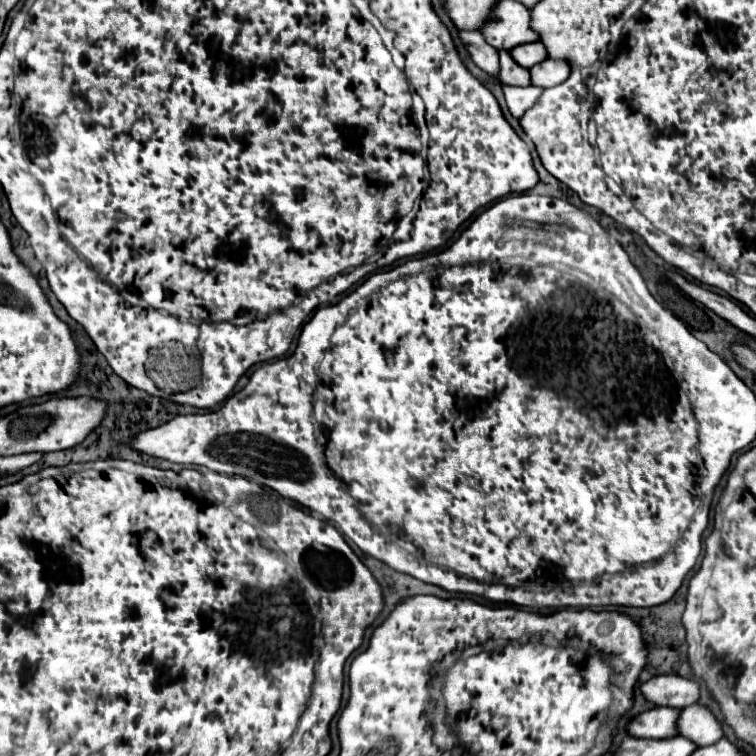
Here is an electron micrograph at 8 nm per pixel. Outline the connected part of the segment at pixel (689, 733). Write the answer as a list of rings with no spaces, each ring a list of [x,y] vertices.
[[[702,704],[686,706],[680,714],[680,736],[690,738],[698,746],[708,746],[724,736],[724,722]]]

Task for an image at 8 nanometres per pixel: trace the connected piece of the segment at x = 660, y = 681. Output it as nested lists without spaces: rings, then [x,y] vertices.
[[[666,674],[642,684],[642,694],[656,706],[670,706],[668,702],[698,702],[700,684],[690,678]]]

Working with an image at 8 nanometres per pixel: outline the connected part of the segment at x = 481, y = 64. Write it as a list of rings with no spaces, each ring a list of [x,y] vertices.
[[[460,32],[460,38],[464,40],[474,64],[496,78],[500,72],[498,50],[494,46],[490,46],[480,32]]]

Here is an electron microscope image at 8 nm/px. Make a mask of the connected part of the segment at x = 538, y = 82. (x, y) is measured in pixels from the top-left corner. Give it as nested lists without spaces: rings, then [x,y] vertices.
[[[548,58],[548,60],[532,66],[530,74],[532,74],[532,84],[534,86],[552,88],[552,86],[562,84],[568,78],[570,70],[568,70],[568,62],[560,62],[560,60]]]

